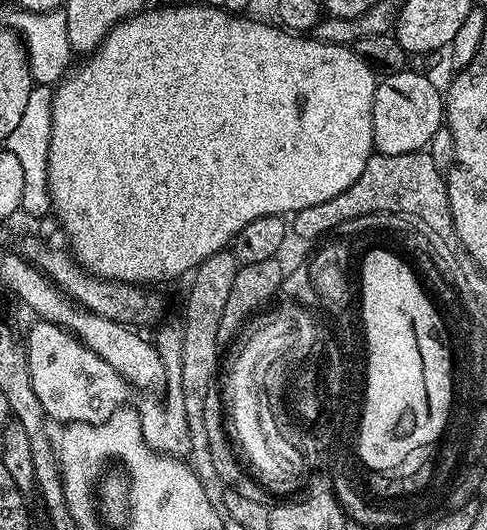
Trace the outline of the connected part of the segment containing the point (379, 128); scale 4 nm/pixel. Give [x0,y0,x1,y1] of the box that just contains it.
[373,67,445,155]

